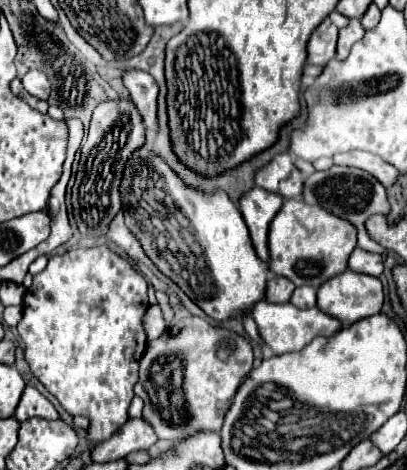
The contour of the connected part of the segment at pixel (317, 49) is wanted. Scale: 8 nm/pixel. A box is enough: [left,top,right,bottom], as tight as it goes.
[306,18,338,66]

